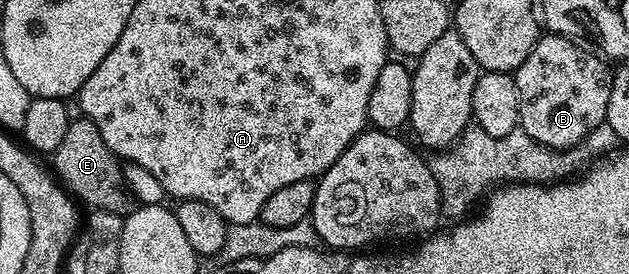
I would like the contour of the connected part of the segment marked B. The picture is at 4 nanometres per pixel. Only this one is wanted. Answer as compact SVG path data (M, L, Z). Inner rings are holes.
M555 35L541 36L536 45L526 55L524 62L514 70L518 99L520 100L519 128L538 143L551 149L565 150L579 143L592 129L598 128L608 116L610 87L613 74L592 53L587 53L571 37Z

